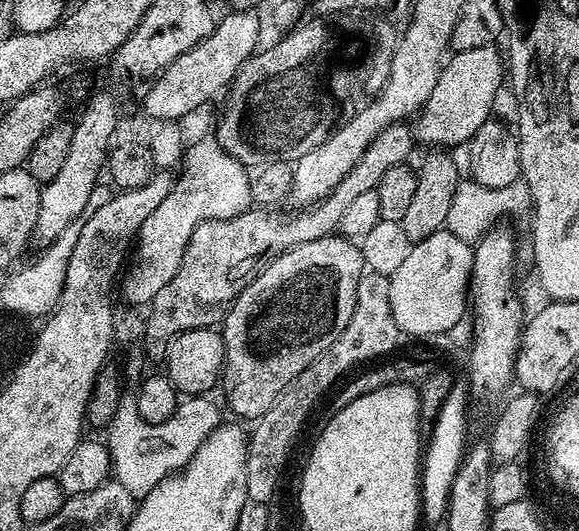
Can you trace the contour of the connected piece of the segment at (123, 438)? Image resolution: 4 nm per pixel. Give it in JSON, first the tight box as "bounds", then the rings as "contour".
{"bounds":[106,394,222,501],"contour":[[[125,394],[120,400],[117,411],[113,413],[112,419],[106,426],[106,432],[108,432],[106,446],[112,458],[112,475],[115,482],[120,483],[122,489],[126,489],[126,493],[130,493],[139,501],[146,498],[168,475],[181,471],[198,453],[198,449],[204,444],[206,437],[210,437],[212,430],[219,427],[222,422],[219,409],[210,400],[211,398],[208,397],[185,398],[177,406],[174,417],[170,417],[170,421],[162,421],[162,425],[150,425],[146,421],[142,421],[142,417],[138,413],[135,394]]]}

